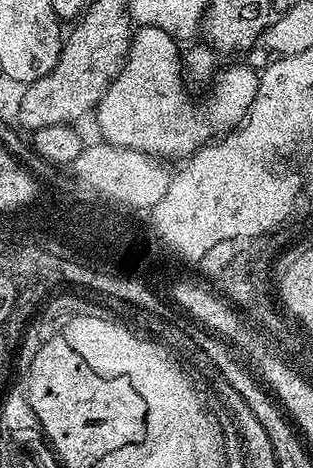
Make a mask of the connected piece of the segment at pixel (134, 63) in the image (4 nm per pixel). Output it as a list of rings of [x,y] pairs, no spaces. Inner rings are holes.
[[[141,25],[132,32],[127,61],[93,110],[103,136],[100,138],[106,144],[136,149],[160,159],[186,159],[216,135],[231,132],[247,116],[257,95],[259,73],[246,63],[231,65],[224,73],[216,72],[207,102],[194,105],[183,86],[185,61],[179,45],[161,27]]]

